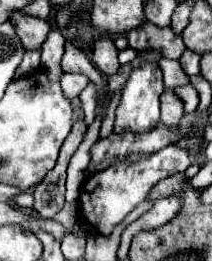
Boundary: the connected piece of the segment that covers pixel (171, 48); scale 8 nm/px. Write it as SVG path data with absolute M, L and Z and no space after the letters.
M145 22L139 28L127 32L131 48L135 50L157 50L165 58L179 58L185 52L181 34L175 34L171 28L159 28L151 22Z

